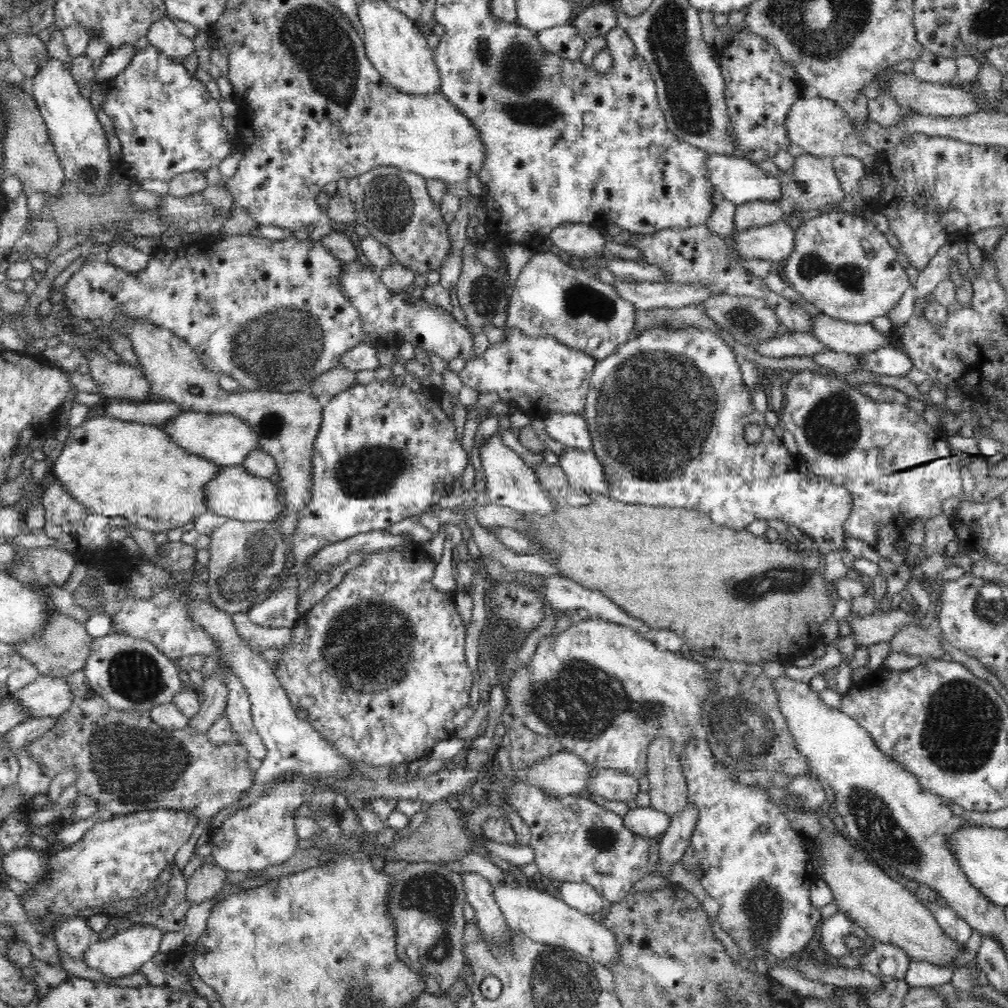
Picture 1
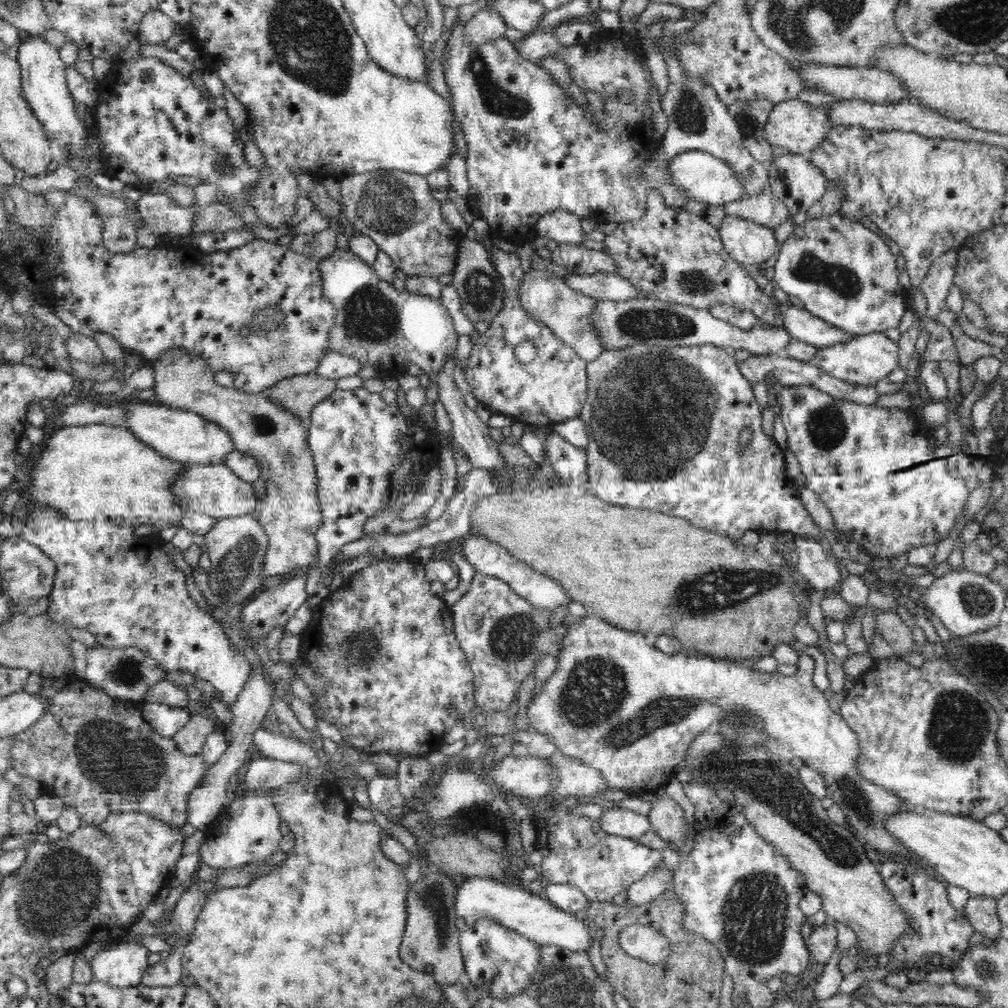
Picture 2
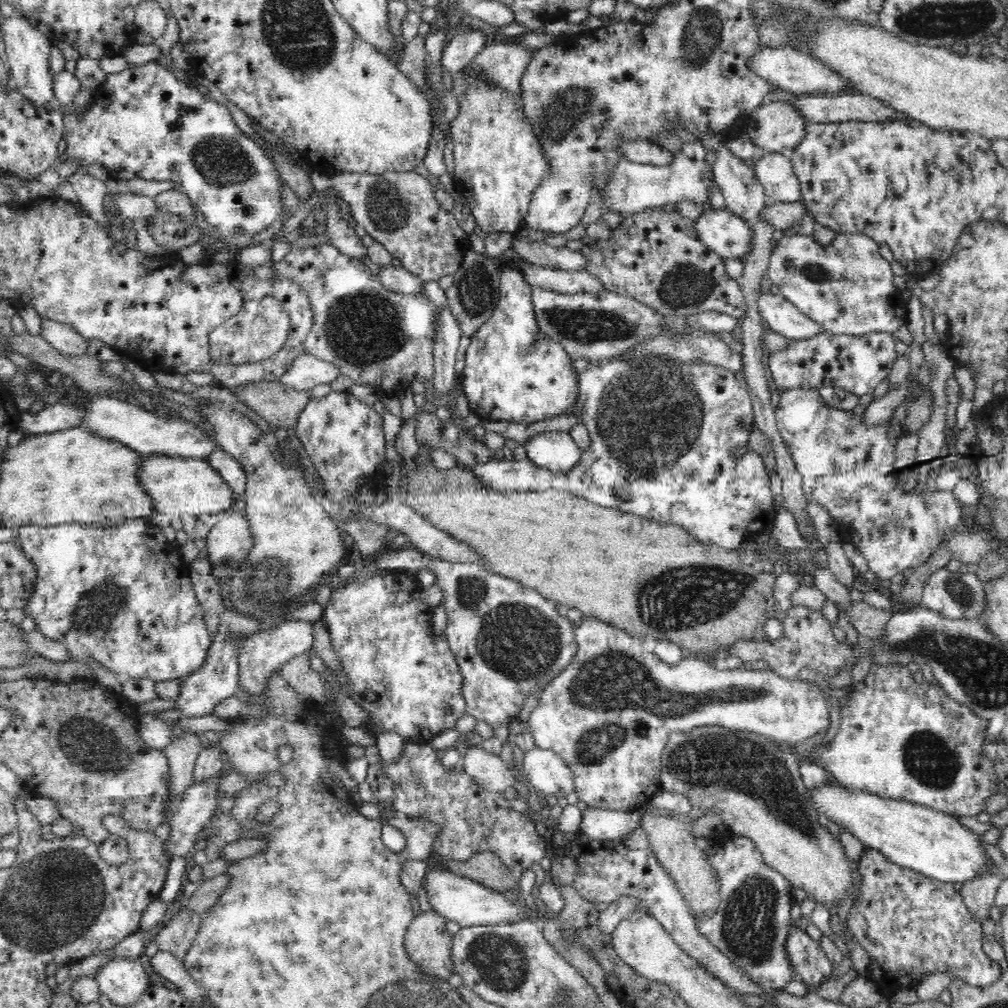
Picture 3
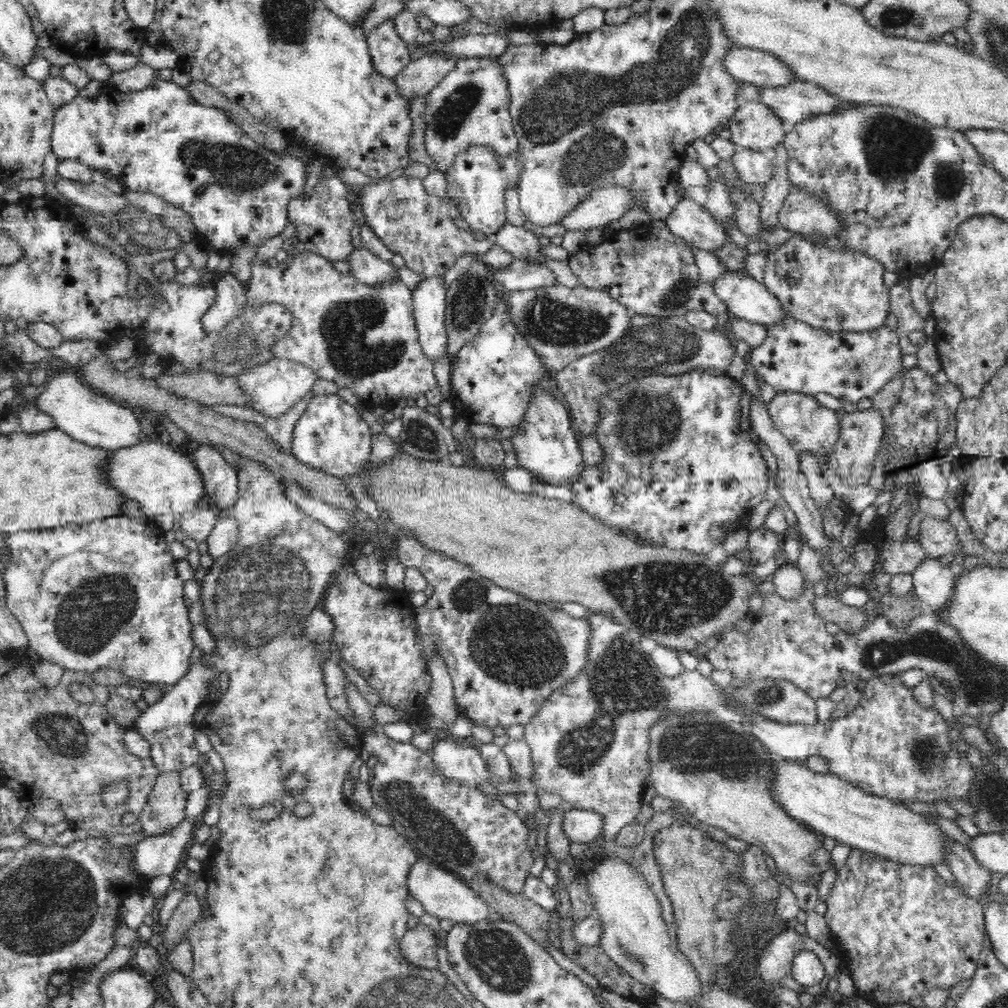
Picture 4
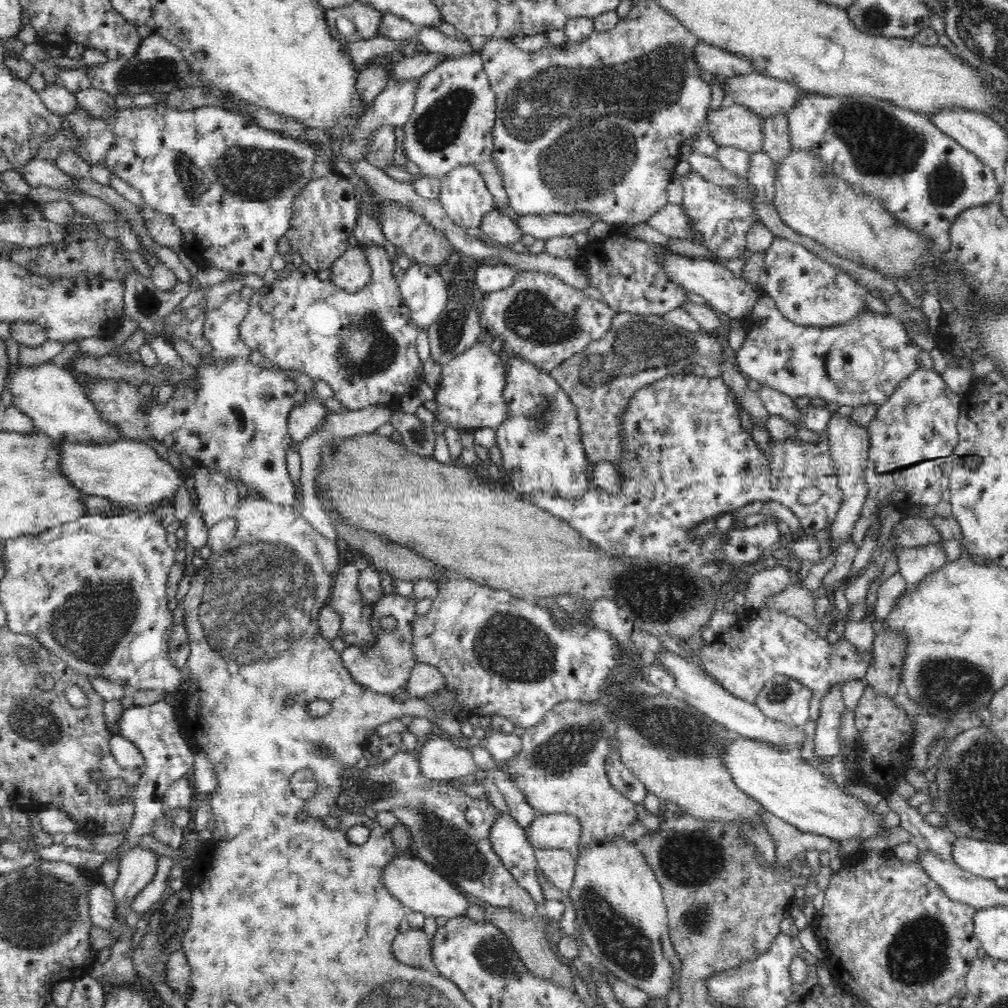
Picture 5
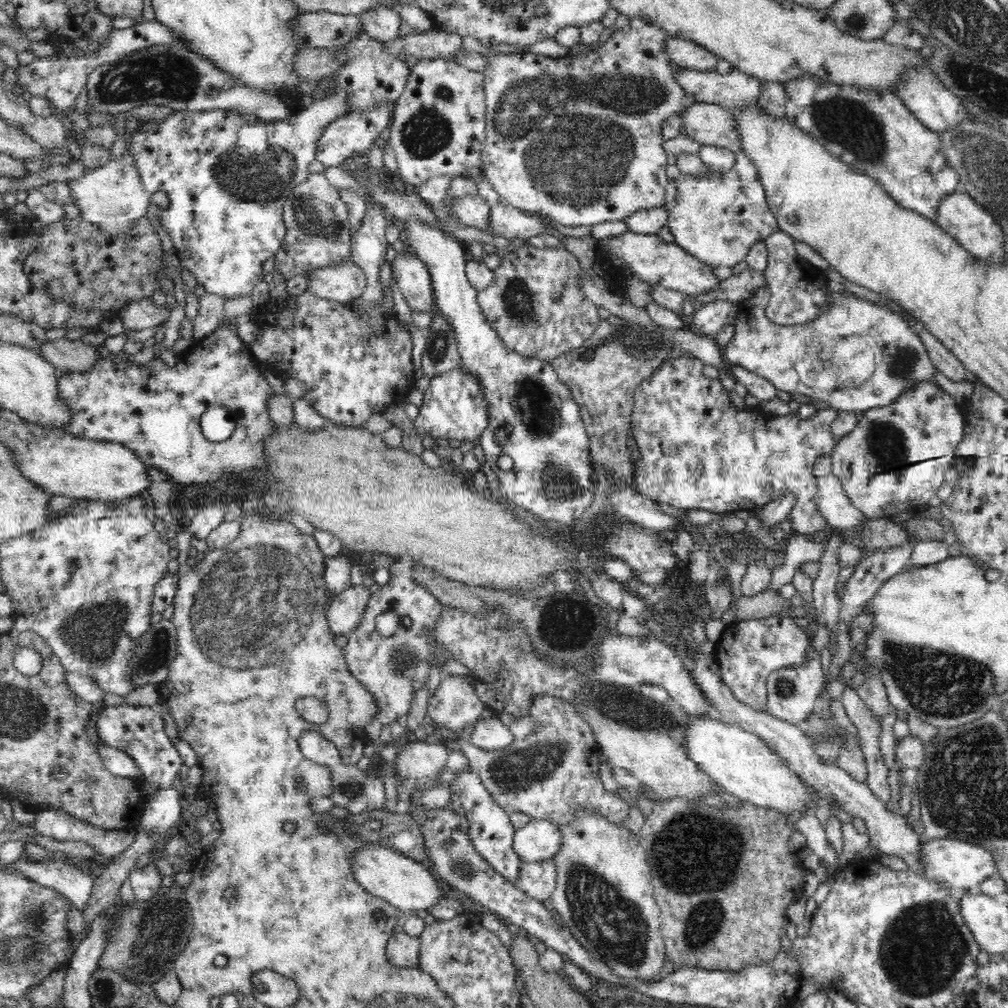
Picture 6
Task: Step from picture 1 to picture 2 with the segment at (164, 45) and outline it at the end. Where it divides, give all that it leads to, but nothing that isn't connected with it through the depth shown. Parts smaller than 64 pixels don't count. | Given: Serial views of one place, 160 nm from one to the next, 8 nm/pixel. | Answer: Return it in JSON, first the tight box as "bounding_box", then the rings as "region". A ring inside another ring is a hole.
{"bounding_box":[137,8,175,45],"region":[[[154,8],[142,16],[137,40],[142,45],[163,44],[174,35],[175,22],[164,14],[160,8]]]}

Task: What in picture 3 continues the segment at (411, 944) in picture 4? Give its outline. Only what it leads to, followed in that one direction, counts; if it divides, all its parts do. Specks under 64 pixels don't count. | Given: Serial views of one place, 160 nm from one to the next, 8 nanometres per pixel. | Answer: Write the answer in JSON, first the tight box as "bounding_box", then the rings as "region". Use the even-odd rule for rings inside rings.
{"bounding_box":[405,911,452,981],"region":[[[422,911],[414,917],[405,936],[409,959],[426,974],[452,981],[452,938],[444,924],[447,919],[436,911]]]}

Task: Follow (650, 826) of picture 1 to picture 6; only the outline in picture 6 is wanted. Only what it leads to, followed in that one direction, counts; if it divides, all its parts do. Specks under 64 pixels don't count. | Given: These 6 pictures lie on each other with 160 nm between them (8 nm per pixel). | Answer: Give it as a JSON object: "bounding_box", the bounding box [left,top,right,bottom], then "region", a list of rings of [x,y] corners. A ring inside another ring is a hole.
{"bounding_box":[513,819,562,863],"region":[[[533,819],[526,826],[515,830],[513,850],[524,863],[548,860],[560,851],[562,835],[558,826],[547,820]]]}

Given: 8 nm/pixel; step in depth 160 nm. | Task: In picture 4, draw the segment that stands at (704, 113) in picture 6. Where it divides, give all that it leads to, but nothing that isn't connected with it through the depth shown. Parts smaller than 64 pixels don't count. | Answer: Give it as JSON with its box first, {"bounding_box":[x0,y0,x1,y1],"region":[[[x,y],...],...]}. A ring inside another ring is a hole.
{"bounding_box":[725,101,784,152],"region":[[[758,101],[741,102],[738,111],[725,126],[725,133],[736,147],[770,152],[784,141],[781,121],[768,106]]]}

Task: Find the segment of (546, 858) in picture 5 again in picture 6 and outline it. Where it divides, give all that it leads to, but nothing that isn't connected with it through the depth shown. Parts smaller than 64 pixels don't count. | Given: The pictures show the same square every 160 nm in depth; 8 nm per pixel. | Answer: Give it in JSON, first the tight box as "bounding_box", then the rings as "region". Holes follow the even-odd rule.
{"bounding_box":[512,859,556,904],"region":[[[550,859],[533,863],[523,862],[518,870],[518,878],[512,884],[531,899],[544,904],[546,900],[550,900],[556,884],[554,863]]]}

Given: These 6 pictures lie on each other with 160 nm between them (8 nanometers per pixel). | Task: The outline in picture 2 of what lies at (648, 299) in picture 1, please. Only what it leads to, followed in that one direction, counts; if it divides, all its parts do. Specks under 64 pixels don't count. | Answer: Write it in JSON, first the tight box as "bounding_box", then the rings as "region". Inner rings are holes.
{"bounding_box":[562,272,642,300],"region":[[[595,272],[594,274],[572,273],[562,276],[570,289],[588,297],[608,300],[628,300],[628,298],[642,298],[638,289],[630,286],[616,273]]]}

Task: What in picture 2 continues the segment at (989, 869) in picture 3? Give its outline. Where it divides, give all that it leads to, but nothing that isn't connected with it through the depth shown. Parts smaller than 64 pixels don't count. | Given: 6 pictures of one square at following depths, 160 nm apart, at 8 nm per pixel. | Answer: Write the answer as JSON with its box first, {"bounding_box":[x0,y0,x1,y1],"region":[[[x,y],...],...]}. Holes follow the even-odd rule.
{"bounding_box":[964,896,1000,941],"region":[[[968,896],[964,905],[964,914],[971,925],[982,934],[984,941],[991,941],[1000,937],[999,914],[997,913],[997,899],[991,896]]]}

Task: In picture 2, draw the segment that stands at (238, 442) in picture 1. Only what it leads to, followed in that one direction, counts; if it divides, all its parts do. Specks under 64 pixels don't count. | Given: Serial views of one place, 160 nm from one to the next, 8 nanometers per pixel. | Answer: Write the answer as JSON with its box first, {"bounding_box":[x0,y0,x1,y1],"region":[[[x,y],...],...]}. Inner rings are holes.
{"bounding_box":[119,403,234,465],"region":[[[145,403],[121,405],[120,409],[124,411],[124,420],[119,426],[126,427],[136,439],[152,447],[166,459],[183,464],[214,465],[224,463],[226,455],[234,451],[234,443],[228,433],[194,412]]]}

